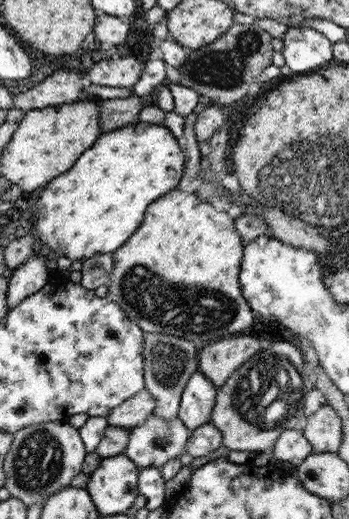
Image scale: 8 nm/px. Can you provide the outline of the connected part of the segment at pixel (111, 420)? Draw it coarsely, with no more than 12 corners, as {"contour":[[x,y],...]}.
{"contour":[[143,390],[115,407],[109,426],[131,430],[155,412]]}

